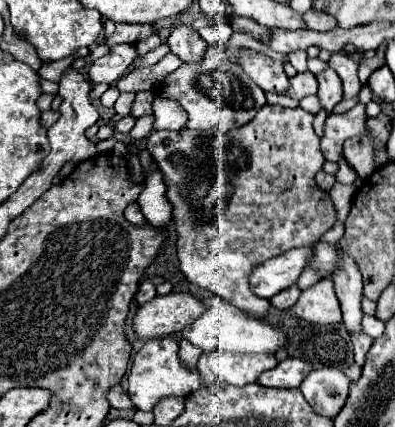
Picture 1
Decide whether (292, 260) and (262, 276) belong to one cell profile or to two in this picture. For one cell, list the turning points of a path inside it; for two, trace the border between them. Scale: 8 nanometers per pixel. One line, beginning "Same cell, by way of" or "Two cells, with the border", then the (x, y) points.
Same cell, by way of (277, 268)

